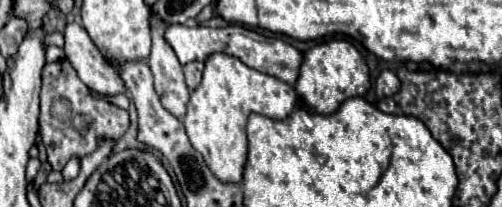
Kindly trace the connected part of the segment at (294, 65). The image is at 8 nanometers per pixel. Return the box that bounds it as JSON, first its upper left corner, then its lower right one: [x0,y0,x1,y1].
[165,25,301,83]

